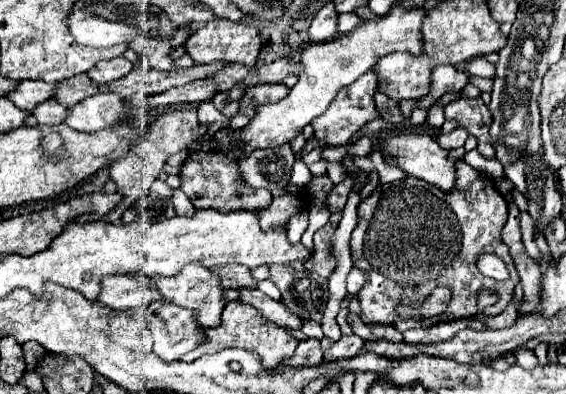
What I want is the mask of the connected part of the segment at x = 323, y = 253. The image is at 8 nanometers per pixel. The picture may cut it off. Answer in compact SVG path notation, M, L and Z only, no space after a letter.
M326 223L322 229L316 231L316 235L314 235L314 253L304 263L306 271L314 271L324 279L328 279L332 275L332 271L336 269L336 257L332 253L332 233L334 231L336 231L336 227L330 225L330 223Z

